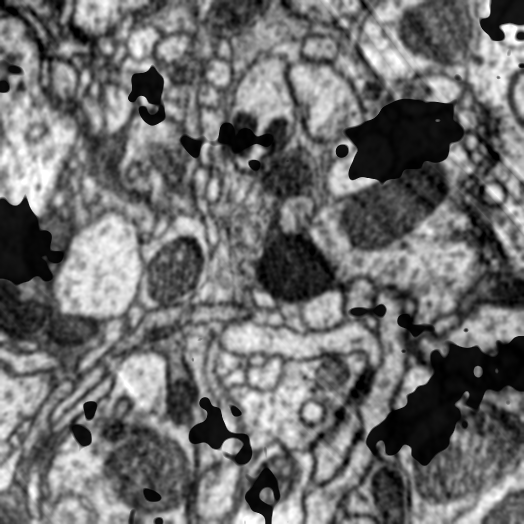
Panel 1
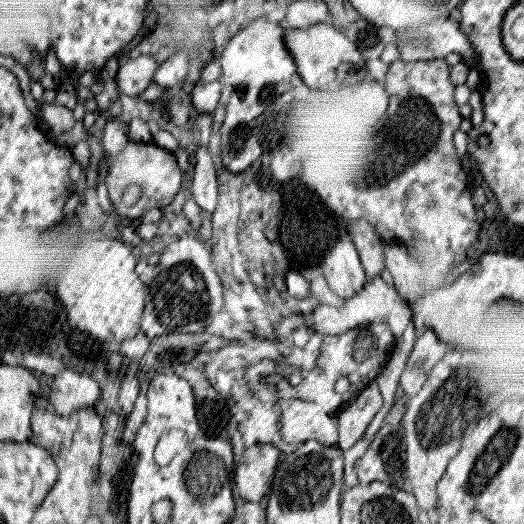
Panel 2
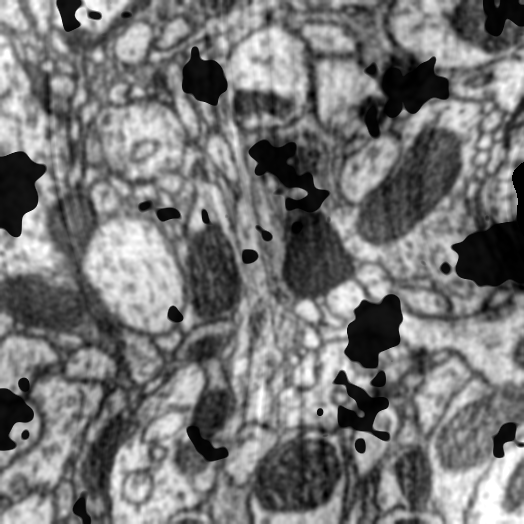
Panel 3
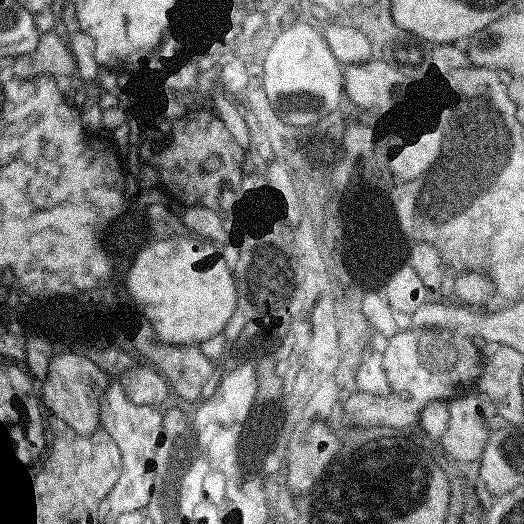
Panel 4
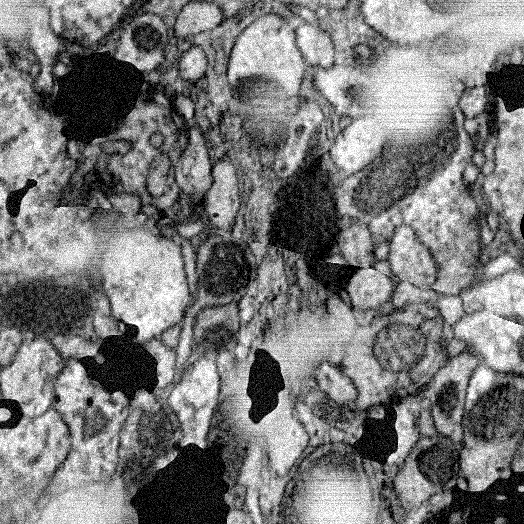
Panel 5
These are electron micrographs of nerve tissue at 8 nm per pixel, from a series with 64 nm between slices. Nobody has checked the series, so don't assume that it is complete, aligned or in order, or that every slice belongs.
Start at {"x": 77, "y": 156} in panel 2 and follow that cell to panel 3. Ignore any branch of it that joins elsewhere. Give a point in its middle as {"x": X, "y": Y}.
{"x": 92, "y": 109}

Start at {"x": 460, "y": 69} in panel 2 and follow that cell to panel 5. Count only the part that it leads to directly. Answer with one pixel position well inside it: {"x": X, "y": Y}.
{"x": 473, "y": 102}

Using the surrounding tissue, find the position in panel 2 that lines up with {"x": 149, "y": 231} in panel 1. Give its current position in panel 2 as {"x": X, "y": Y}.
{"x": 145, "y": 253}

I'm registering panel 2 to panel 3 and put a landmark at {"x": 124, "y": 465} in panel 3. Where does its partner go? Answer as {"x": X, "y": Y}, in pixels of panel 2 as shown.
{"x": 147, "y": 493}

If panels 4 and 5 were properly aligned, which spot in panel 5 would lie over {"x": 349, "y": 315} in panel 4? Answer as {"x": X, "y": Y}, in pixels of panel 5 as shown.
{"x": 302, "y": 312}

